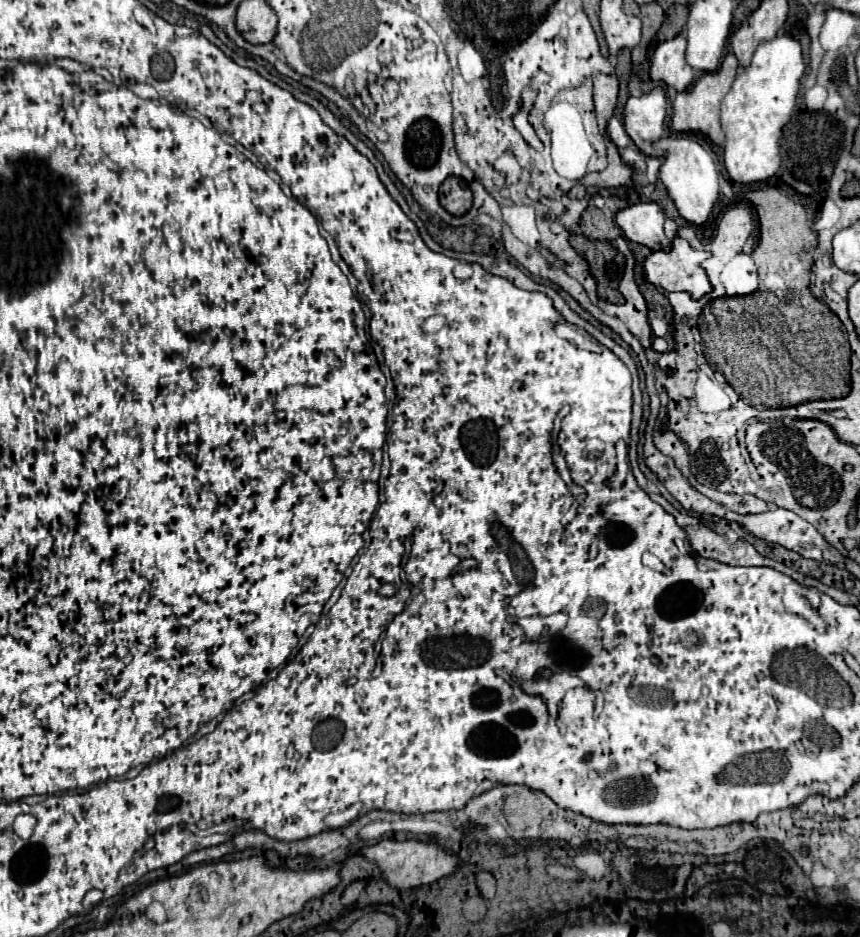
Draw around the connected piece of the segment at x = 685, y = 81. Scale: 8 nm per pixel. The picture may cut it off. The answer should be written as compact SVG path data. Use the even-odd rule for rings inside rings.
M675 36L673 40L661 42L651 60L651 78L683 92L695 80L693 68L685 62L685 46L685 36Z

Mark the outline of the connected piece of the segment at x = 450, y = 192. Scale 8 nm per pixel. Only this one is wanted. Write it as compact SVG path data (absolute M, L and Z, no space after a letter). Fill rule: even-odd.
M449 176L439 188L441 206L453 216L463 216L471 208L471 190L459 184L459 178Z

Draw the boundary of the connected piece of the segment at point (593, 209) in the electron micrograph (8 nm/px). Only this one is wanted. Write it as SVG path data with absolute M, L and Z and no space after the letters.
M593 202L583 212L581 230L589 240L615 240L621 230L615 222L615 214L609 208L597 208Z

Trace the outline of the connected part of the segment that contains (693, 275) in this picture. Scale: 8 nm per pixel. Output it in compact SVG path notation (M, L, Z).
M677 236L677 238L673 238L671 252L653 252L653 254L647 256L647 260L645 260L645 278L651 284L655 284L657 288L663 288L667 292L683 290L683 292L689 292L693 296L693 300L699 300L699 298L703 298L705 294L709 294L713 290L705 270L701 266L701 262L709 256L711 256L711 252L693 250L687 240Z

